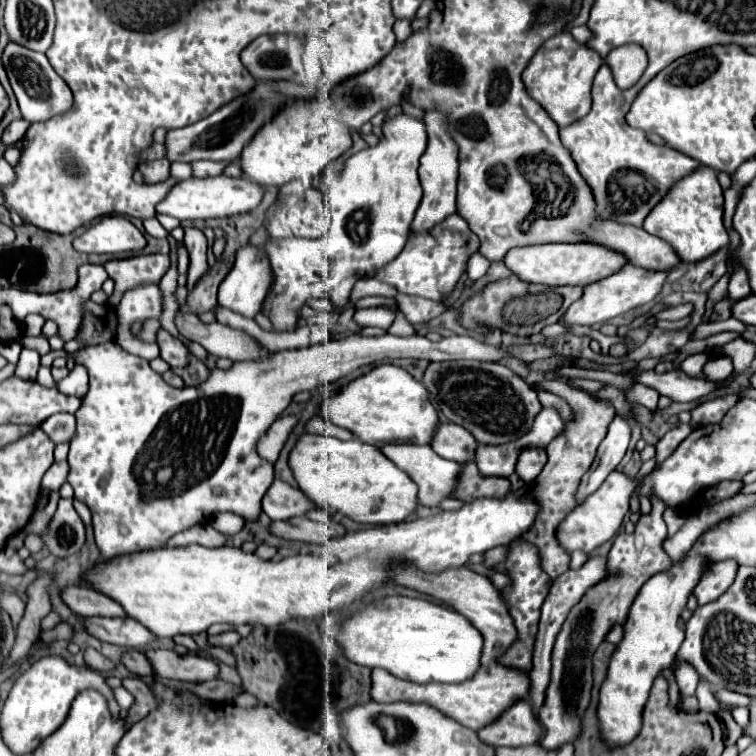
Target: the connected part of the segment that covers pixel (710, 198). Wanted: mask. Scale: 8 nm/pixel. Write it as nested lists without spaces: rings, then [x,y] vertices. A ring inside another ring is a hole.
[[[699,166],[693,176],[679,180],[679,184],[675,184],[675,188],[671,188],[671,192],[667,192],[667,196],[651,210],[643,228],[671,244],[683,262],[703,260],[727,246],[729,236],[723,226],[723,190],[717,182],[717,174],[711,168]]]

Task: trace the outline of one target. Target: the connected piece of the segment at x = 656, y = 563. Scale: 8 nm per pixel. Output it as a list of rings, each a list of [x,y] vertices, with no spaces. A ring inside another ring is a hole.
[[[651,496],[651,512],[641,514],[639,522],[635,524],[635,532],[619,532],[613,548],[609,552],[609,574],[603,582],[589,588],[587,594],[581,598],[579,604],[575,604],[557,636],[557,642],[553,646],[553,668],[551,668],[551,684],[547,688],[545,704],[539,710],[541,724],[545,726],[545,738],[543,746],[559,748],[561,744],[569,742],[573,744],[579,730],[581,730],[581,714],[589,706],[591,698],[591,656],[595,648],[605,640],[607,632],[613,624],[623,624],[627,620],[629,606],[645,580],[649,580],[653,574],[663,572],[671,566],[671,558],[663,550],[663,540],[667,538],[667,526],[663,522],[665,504]]]

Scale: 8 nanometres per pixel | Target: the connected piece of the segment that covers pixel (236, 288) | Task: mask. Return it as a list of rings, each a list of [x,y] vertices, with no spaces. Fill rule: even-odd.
[[[247,244],[247,246],[239,248],[239,252],[235,254],[231,272],[225,276],[225,280],[219,286],[219,304],[233,312],[239,312],[247,318],[255,318],[255,314],[261,310],[261,304],[267,296],[271,280],[273,280],[273,270],[271,270],[267,254],[259,246]]]

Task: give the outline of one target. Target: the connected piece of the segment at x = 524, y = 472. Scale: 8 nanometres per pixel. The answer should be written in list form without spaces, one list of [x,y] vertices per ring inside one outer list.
[[[525,448],[517,460],[517,474],[523,482],[533,482],[547,464],[545,448]]]

